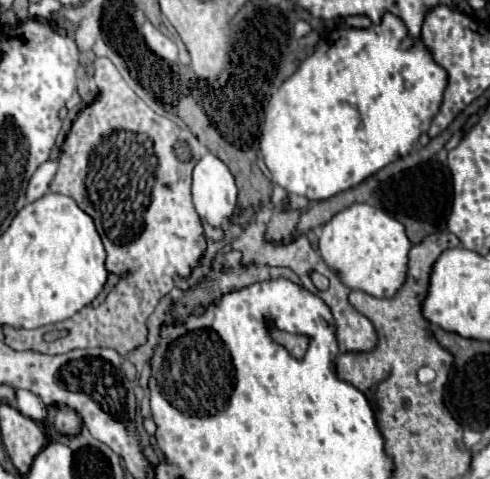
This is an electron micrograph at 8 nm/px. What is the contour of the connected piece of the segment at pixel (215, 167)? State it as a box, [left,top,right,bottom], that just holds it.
[193,154,237,230]

